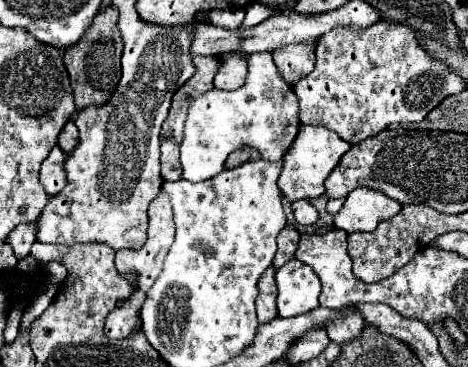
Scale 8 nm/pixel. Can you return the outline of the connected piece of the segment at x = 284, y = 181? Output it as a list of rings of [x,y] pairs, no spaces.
[[[301,124],[298,136],[294,138],[294,144],[290,152],[284,156],[284,170],[280,174],[278,186],[282,194],[290,200],[314,200],[324,194],[324,182],[338,164],[340,156],[348,152],[350,144],[346,144],[336,132],[330,132],[328,128],[318,128],[316,125]]]

